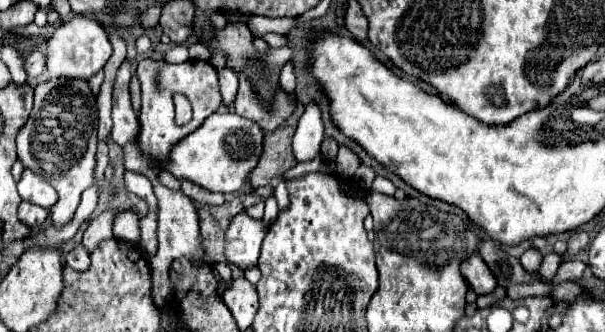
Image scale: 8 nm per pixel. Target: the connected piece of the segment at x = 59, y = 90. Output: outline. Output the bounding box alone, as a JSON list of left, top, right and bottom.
[17,79,97,227]

